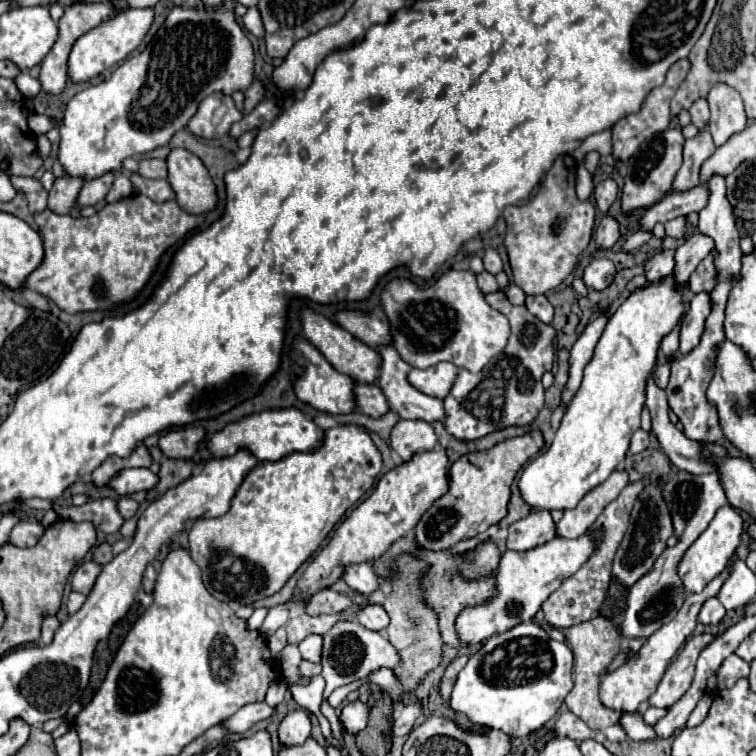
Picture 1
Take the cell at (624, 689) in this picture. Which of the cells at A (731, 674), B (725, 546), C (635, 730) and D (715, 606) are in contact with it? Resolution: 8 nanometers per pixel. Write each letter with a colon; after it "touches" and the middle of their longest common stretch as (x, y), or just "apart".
A: apart
B: touches (708, 582)
C: touches (632, 711)
D: touches (701, 607)

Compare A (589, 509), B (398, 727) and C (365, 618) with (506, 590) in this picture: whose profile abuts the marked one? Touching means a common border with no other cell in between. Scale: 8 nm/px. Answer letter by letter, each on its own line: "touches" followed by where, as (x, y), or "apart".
A: touches (571, 538)
B: apart
C: apart

